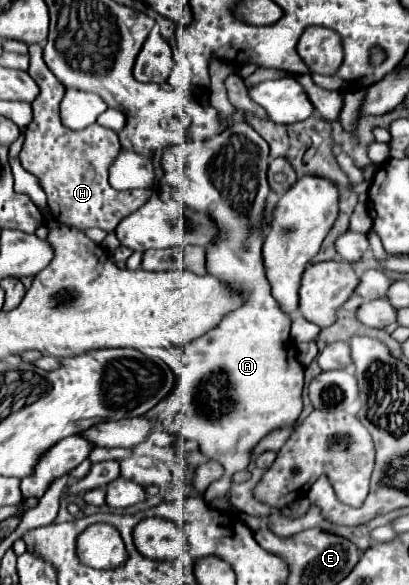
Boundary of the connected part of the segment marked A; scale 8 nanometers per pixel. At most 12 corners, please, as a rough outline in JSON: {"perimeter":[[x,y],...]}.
{"perimeter":[[248,122],[156,152],[214,216],[242,308],[184,348],[146,416],[234,472],[296,426],[304,368],[262,266],[268,144]]}

